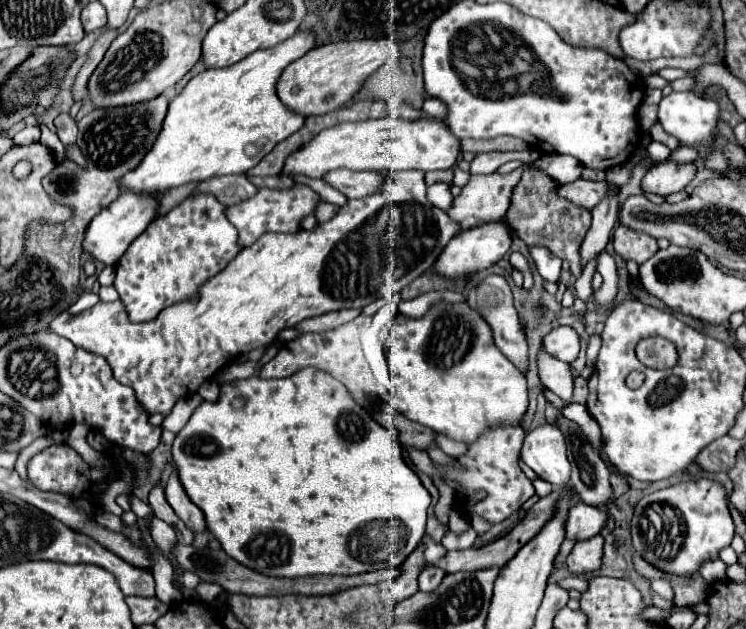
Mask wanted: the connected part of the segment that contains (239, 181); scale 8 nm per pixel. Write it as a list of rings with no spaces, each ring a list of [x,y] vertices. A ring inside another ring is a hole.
[[[220,176],[220,180],[206,180],[196,192],[212,192],[222,204],[232,206],[246,198],[252,198],[258,188],[246,176]]]

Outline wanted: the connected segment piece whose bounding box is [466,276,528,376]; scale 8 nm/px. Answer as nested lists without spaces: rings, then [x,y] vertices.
[[[488,276],[484,282],[480,282],[476,288],[472,288],[468,292],[466,302],[484,316],[486,322],[490,322],[492,332],[494,332],[494,342],[500,348],[502,354],[508,356],[510,362],[516,364],[516,368],[526,376],[528,374],[528,344],[526,344],[526,336],[522,332],[522,326],[518,322],[518,314],[514,310],[512,304],[512,290],[508,286],[508,282],[502,276]]]

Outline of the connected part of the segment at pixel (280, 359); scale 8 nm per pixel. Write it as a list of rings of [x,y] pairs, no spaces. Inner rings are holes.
[[[382,307],[378,308],[373,315],[368,315],[366,310],[362,309],[356,320],[352,320],[340,328],[320,332],[320,334],[302,334],[302,336],[286,342],[280,348],[280,352],[260,370],[260,378],[286,378],[306,366],[324,370],[330,376],[334,376],[336,380],[340,380],[348,388],[350,396],[354,396],[354,402],[360,404],[378,424],[382,424],[384,428],[390,428],[392,432],[398,430],[398,438],[404,446],[416,446],[420,450],[426,450],[430,444],[436,446],[436,442],[432,442],[432,430],[402,416],[392,406],[392,394],[384,386],[378,384],[384,383],[382,381],[389,376],[382,345],[377,340],[379,328],[385,325],[380,324],[381,316]]]

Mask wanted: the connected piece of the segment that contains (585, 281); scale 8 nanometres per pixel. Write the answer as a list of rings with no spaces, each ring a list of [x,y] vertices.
[[[596,260],[586,266],[586,270],[582,272],[582,276],[580,276],[580,278],[576,280],[576,284],[574,284],[574,294],[576,294],[576,298],[580,298],[582,302],[588,302],[588,298],[592,296],[592,286],[590,286],[590,282],[592,282],[594,272],[596,272]]]

